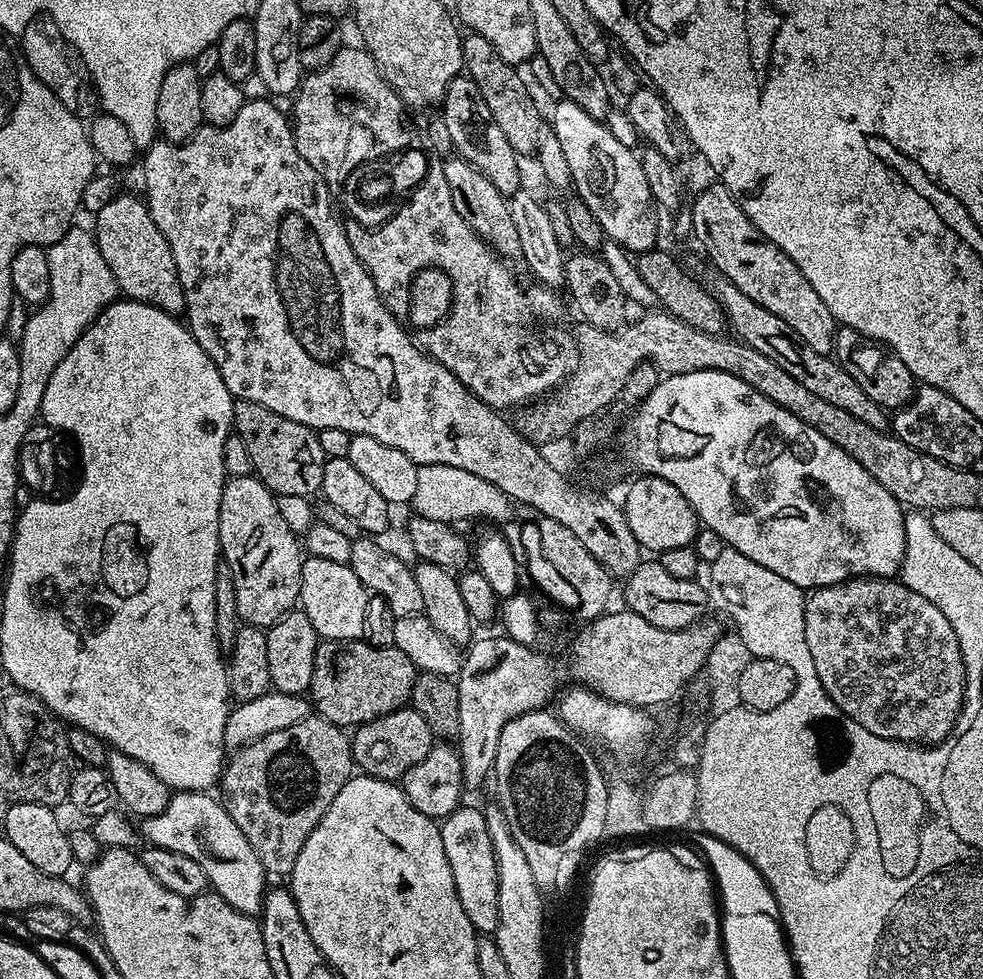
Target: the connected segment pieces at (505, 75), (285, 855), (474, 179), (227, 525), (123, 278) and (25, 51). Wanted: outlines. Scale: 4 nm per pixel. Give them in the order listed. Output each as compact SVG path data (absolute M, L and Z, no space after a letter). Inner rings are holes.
M468 34L463 37L463 42L464 66L467 75L471 76L478 90L482 90L482 98L486 98L486 106L490 106L490 114L494 114L494 122L498 122L498 127L506 133L506 138L516 153L535 153L540 147L542 131L540 108L532 101L523 78L516 73L519 71L505 62L498 54L498 50L494 50L494 46L486 42L486 38Z
M310 714L294 726L286 726L286 730L274 730L274 734L266 734L231 753L222 773L222 803L234 818L234 826L254 846L265 873L287 877L294 870L294 862L298 862L302 846L306 846L306 838L353 775L349 733Z
M457 154L449 155L444 160L444 173L446 174L446 182L450 182L454 210L458 210L458 214L462 214L466 223L487 244L492 245L497 253L519 253L518 229L514 226L514 218L510 218L509 201L506 199L505 193L500 192L498 186L494 186L494 182L490 182L490 178L486 178L486 174L482 174L482 170L478 170Z
M255 474L225 479L222 506L218 514L218 534L222 558L228 563L230 570L234 570L234 590L238 597L238 614L241 621L254 628L271 628L297 607L300 599L300 571L305 562L297 533L292 532L286 518L282 518L278 496Z
M117 194L110 202L106 202L106 206L102 206L100 212L95 213L96 245L114 274L117 289L127 299L153 304L163 312L183 313L184 291L174 266L174 254L166 238L162 238L162 230L154 226L147 203L137 196Z
M41 13L27 23L20 33L20 45L24 60L31 72L51 90L68 110L82 120L91 119L99 109L99 96L89 74L85 60L73 44L65 38L52 16Z

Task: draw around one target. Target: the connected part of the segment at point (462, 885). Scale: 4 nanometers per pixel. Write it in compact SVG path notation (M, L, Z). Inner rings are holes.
M461 806L444 817L440 824L442 850L446 850L446 862L450 862L450 874L454 874L454 890L458 890L458 902L466 910L466 918L475 926L477 933L495 933L498 926L498 866L494 858L494 842L490 842L490 830L486 830L486 818L478 807Z

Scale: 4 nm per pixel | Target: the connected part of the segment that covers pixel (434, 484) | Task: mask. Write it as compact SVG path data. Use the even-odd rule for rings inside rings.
M421 464L418 467L418 487L414 490L411 507L415 515L422 518L455 525L456 520L468 520L479 512L508 512L514 508L514 502L502 494L498 486L486 482L486 478L478 478L478 474L470 474L470 470L458 470L458 466Z

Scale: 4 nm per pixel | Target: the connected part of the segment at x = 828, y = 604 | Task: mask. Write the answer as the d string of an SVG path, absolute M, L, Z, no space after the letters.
M866 576L809 591L804 617L806 646L810 646L814 670L826 694L858 726L866 726L878 738L900 740L903 744L927 746L951 737L966 708L964 663L954 626L934 602L922 598L899 579Z

